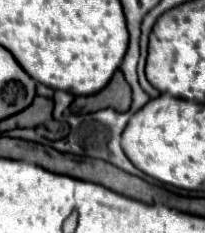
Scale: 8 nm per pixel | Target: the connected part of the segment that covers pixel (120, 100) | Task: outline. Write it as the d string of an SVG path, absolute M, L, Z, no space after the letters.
M117 71L111 83L107 83L99 93L91 97L75 97L73 101L73 107L77 107L77 111L81 113L93 113L107 107L115 111L129 111L129 105L131 105L131 89L125 83L125 77L121 75L121 71Z

